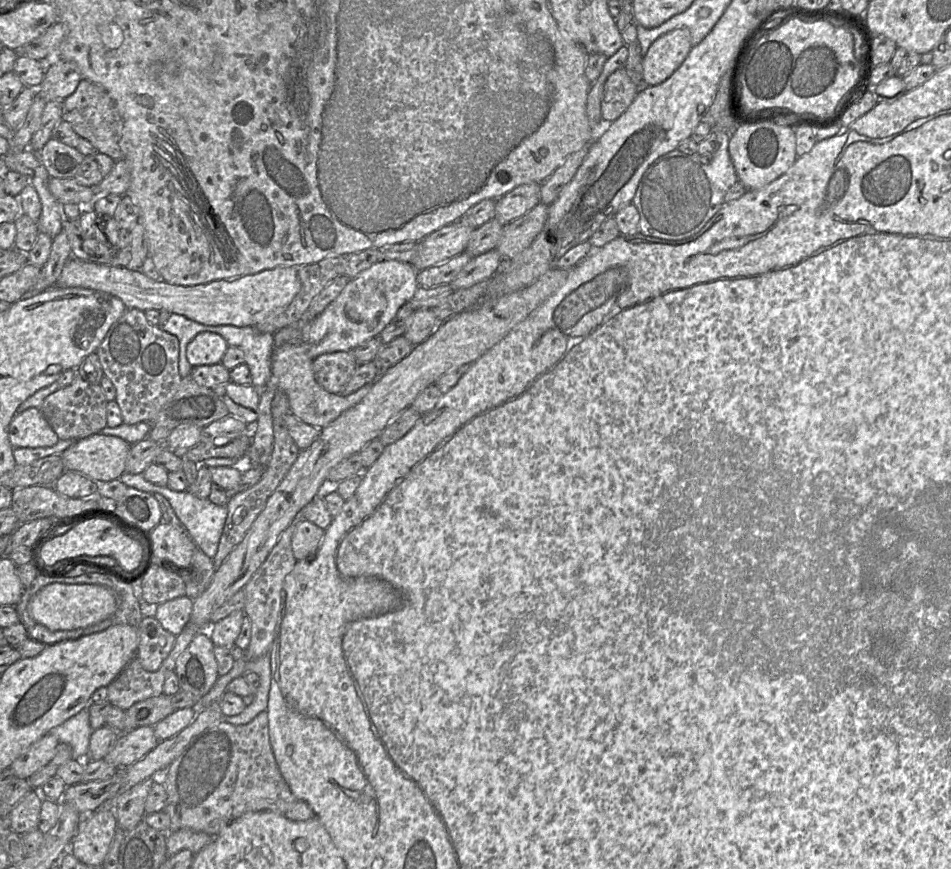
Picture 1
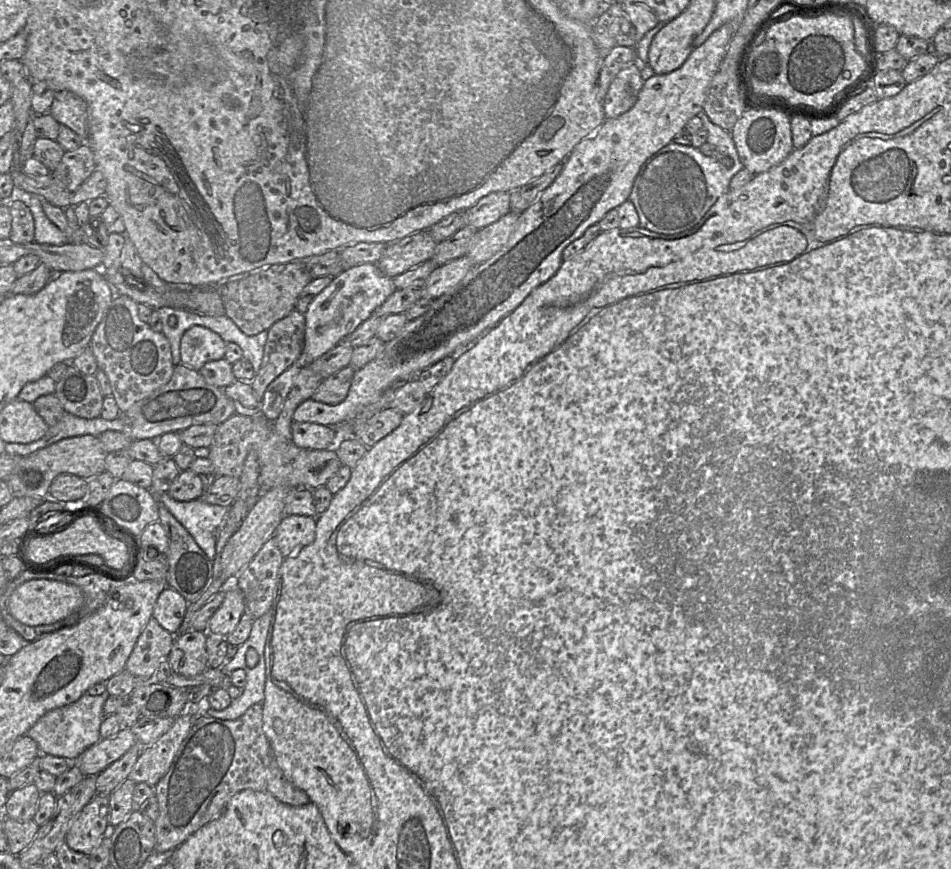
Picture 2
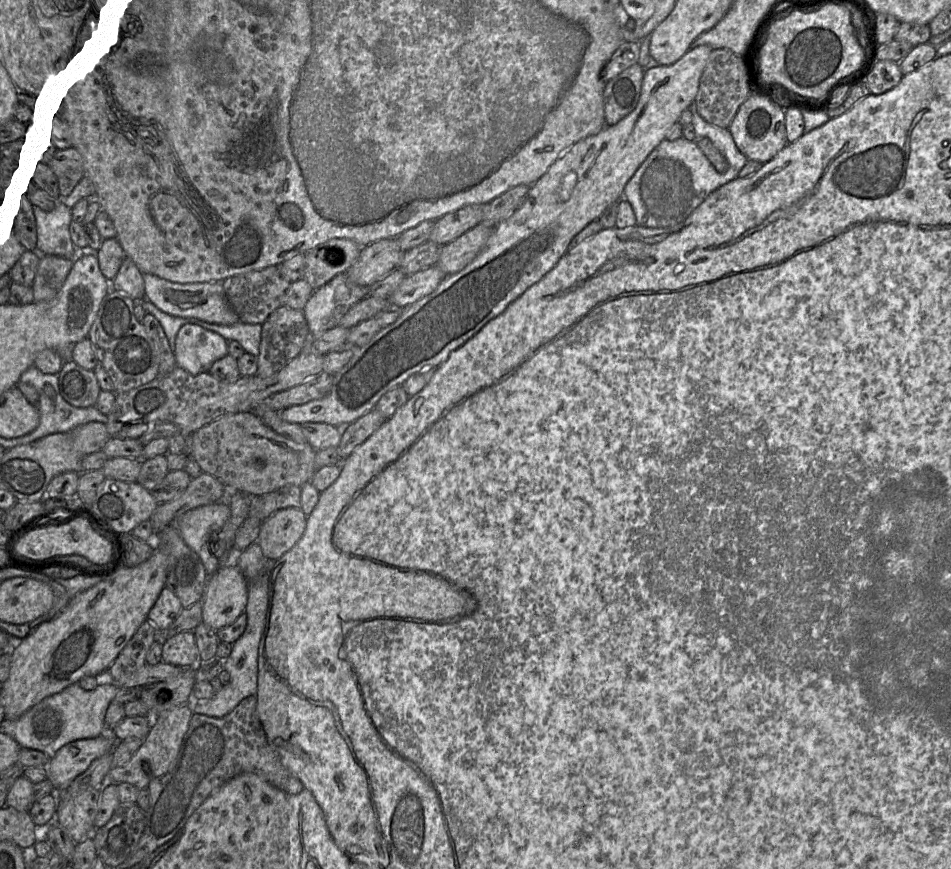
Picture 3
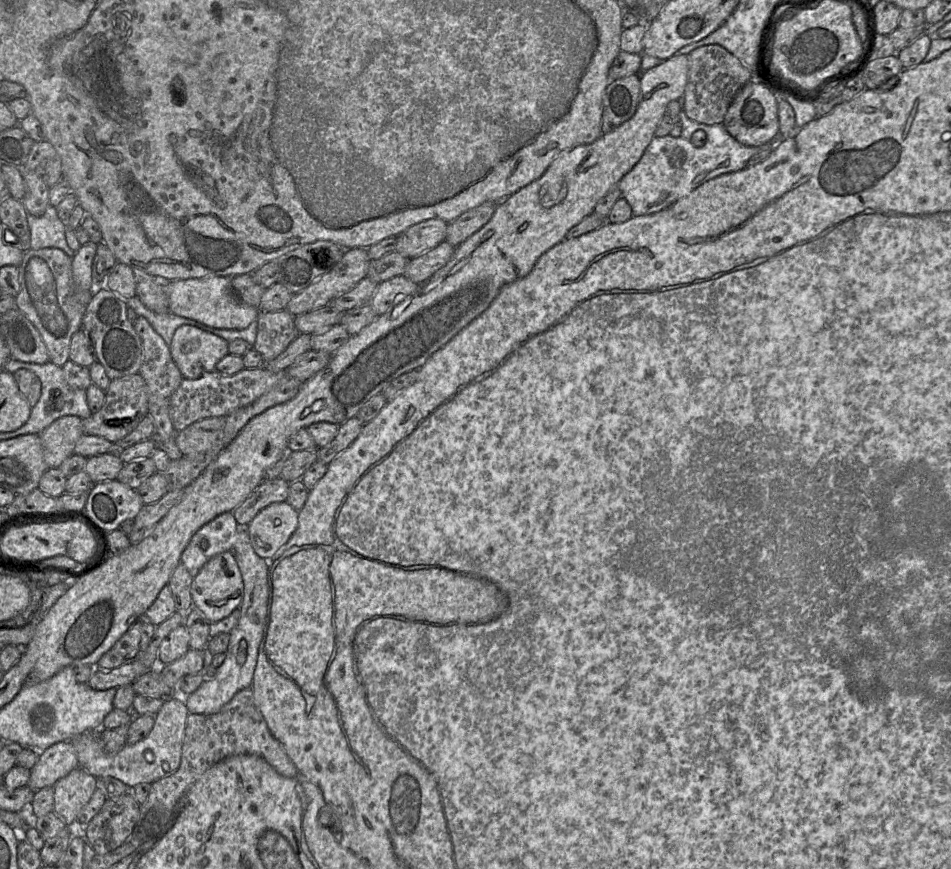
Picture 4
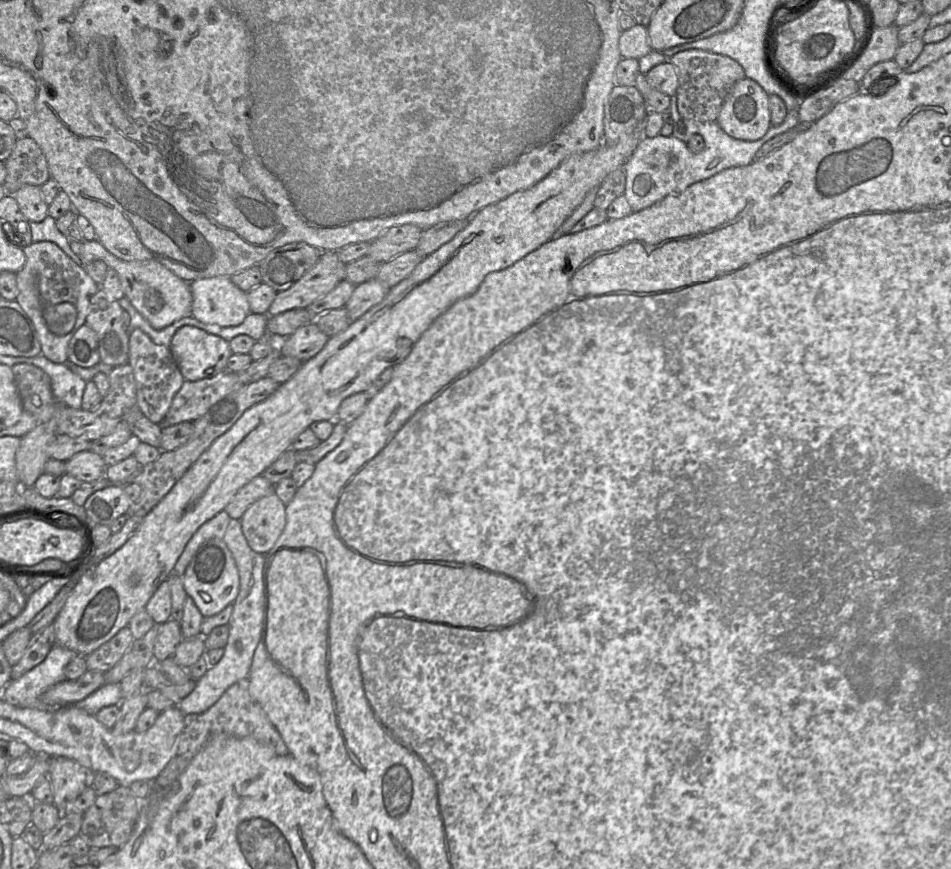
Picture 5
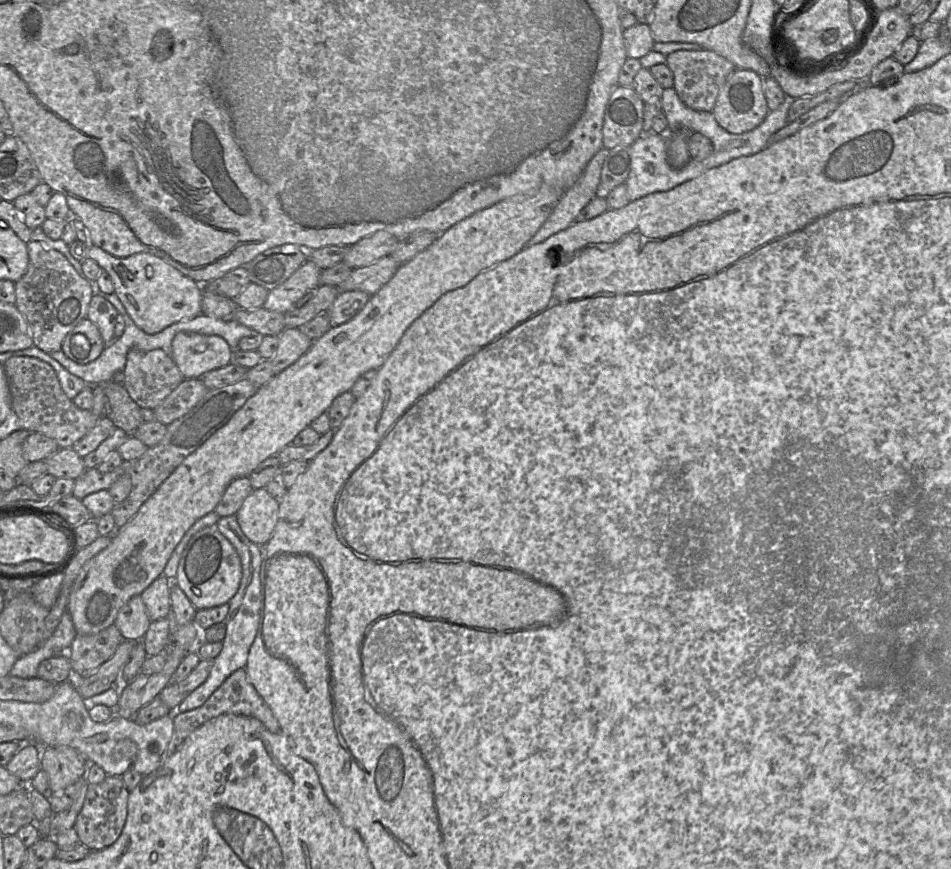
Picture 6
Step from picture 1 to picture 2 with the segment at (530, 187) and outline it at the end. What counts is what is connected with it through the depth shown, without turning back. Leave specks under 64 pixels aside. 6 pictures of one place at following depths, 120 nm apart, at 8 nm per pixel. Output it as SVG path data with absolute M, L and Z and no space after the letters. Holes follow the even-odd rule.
M497 192L480 199L466 210L467 226L484 228L510 212L510 192Z

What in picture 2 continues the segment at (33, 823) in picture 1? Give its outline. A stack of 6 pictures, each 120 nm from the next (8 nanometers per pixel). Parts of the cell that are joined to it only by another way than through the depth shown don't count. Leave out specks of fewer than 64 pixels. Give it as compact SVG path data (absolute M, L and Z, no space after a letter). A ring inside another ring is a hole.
M35 784L12 791L4 806L2 816L19 822L32 820L41 794Z

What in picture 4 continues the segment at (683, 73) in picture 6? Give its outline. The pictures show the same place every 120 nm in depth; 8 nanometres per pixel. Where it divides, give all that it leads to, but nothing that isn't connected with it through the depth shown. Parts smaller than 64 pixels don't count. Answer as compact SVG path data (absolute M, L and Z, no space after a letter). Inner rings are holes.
M707 45L688 54L688 77L683 95L683 110L691 120L705 125L722 124L738 92L752 80L751 72L720 45Z

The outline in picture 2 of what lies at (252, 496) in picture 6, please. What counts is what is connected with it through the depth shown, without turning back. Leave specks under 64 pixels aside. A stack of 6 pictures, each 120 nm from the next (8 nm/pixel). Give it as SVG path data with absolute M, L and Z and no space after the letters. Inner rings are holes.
M285 515L273 538L284 558L311 544L316 536L316 518L304 515Z

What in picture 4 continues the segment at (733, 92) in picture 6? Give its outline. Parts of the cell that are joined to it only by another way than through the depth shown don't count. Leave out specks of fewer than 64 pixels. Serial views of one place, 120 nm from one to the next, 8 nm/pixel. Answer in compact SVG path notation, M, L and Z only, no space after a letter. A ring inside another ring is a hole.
M749 81L735 96L722 125L740 144L751 147L769 146L779 137L778 101L776 94L759 84Z

